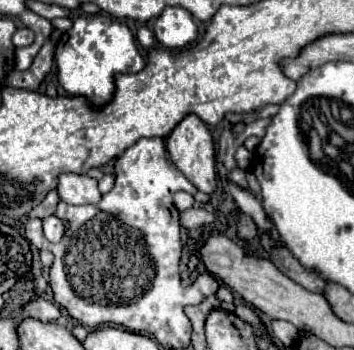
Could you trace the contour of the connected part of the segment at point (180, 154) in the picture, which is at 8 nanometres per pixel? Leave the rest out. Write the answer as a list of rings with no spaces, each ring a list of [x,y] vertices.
[[[189,114],[185,120],[181,120],[175,130],[167,136],[167,152],[173,160],[173,164],[185,174],[185,178],[205,194],[213,194],[217,188],[217,174],[215,174],[215,144],[211,138],[211,132],[203,124],[201,118],[195,114]]]

